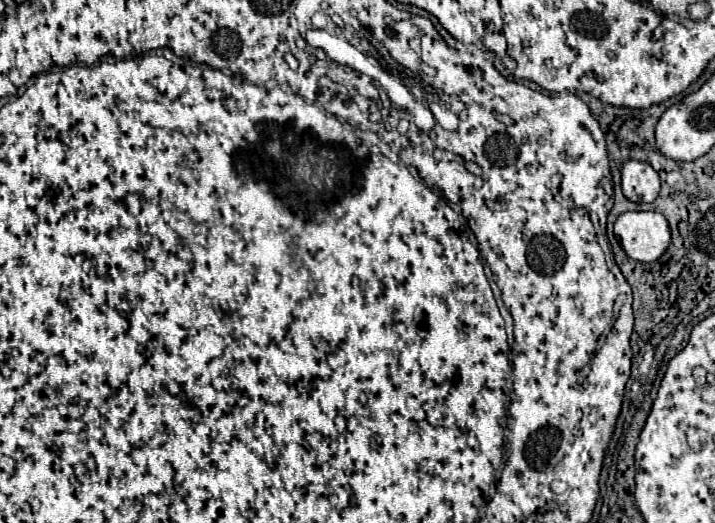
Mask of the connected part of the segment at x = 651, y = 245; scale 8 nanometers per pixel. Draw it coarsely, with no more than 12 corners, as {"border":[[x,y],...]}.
{"border":[[625,212],[615,236],[637,262],[657,260],[671,242],[661,212]]}

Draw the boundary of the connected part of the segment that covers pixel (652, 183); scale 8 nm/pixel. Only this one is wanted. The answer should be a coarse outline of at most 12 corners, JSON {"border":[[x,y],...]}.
{"border":[[627,160],[623,194],[631,202],[653,202],[661,180],[651,164]]}

